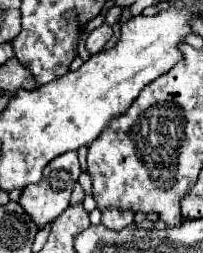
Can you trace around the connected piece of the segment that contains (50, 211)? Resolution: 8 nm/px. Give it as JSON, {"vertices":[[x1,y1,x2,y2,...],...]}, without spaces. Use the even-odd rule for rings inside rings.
{"vertices":[[65,152,45,166,41,182,27,186,21,192,19,204,25,210,25,214,29,214,29,218,37,224,39,230,43,230,47,224,51,224,69,206,69,196,73,192,73,184,77,182,79,174,81,174,81,168,79,168,79,160,77,160,77,152]]}

